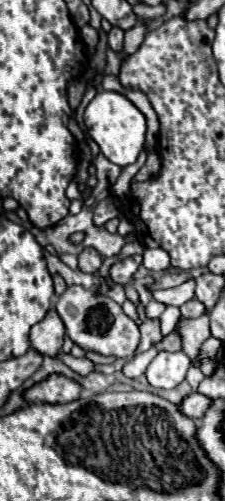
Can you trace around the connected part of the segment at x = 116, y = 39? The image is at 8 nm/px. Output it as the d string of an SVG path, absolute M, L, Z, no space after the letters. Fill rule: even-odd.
M111 27L111 31L109 31L109 47L111 49L123 49L123 29L121 27Z

